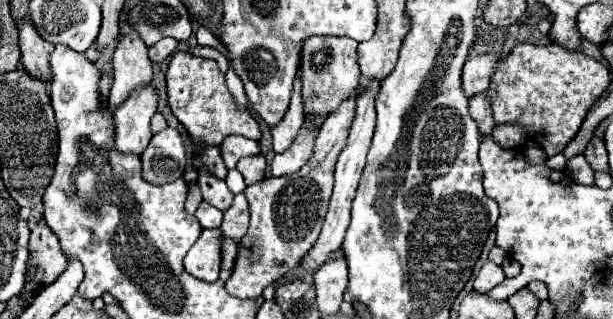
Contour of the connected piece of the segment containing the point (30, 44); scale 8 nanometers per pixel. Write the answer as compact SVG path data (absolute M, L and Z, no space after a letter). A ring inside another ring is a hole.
M22 17L18 21L18 43L22 51L22 67L36 79L48 81L50 79L50 65L48 55L54 49L54 45L46 43L34 25L30 25L30 17Z

